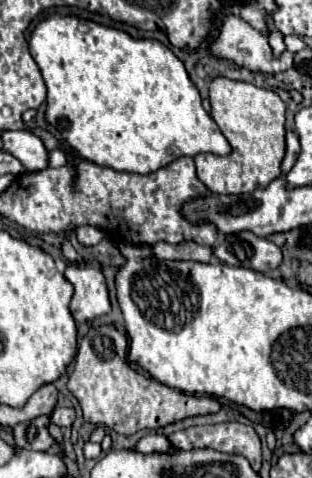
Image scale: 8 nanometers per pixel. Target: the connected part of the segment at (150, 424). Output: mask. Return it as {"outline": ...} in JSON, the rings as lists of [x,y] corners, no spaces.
{"outline":[[[114,326],[90,328],[82,338],[74,360],[74,372],[68,380],[68,390],[78,398],[88,424],[110,428],[126,436],[144,428],[158,430],[190,416],[220,410],[220,404],[210,396],[184,394],[136,372],[128,362],[128,338]]]}

